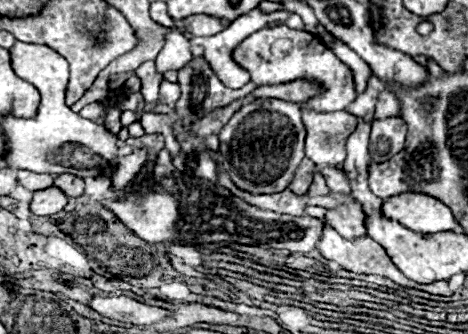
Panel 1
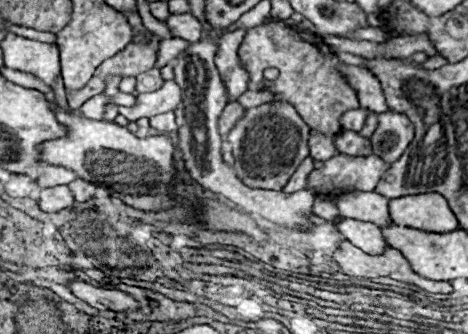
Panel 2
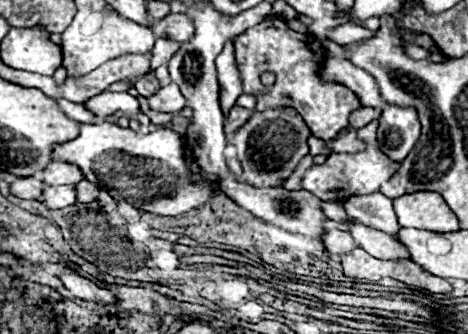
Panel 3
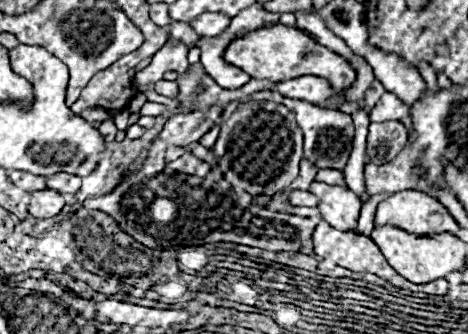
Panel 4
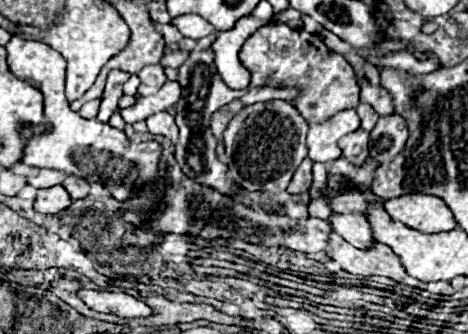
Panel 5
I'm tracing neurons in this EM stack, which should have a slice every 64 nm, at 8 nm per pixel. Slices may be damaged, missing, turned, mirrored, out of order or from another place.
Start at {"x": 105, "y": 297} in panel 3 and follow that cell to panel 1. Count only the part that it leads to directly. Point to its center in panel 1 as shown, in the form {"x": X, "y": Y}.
{"x": 124, "y": 309}

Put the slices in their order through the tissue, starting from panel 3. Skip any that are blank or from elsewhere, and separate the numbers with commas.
3, 2, 5, 1, 4

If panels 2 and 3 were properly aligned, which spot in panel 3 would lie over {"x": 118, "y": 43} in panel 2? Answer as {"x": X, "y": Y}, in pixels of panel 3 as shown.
{"x": 118, "y": 43}

